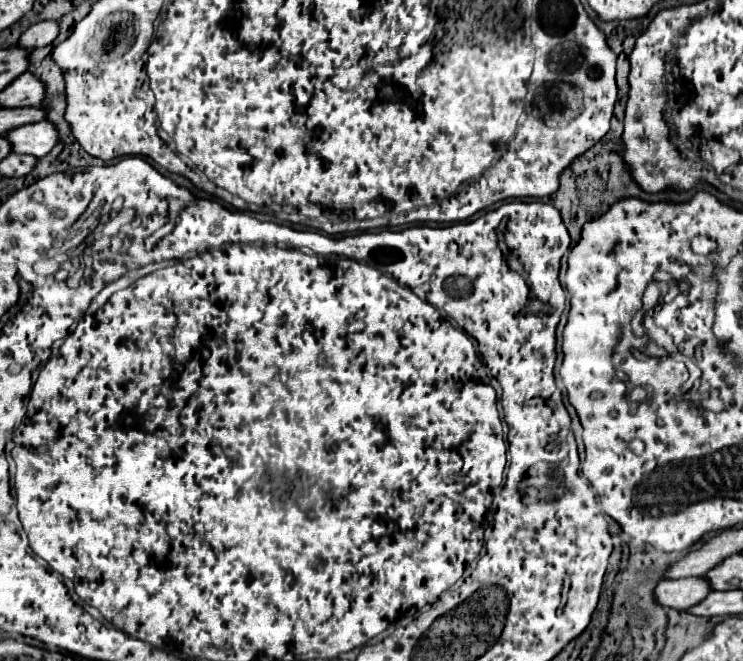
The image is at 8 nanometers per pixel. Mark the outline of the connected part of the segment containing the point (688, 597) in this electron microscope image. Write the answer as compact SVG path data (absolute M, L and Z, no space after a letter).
M680 578L680 580L660 580L654 588L654 600L664 608L688 610L706 598L710 586L702 578Z

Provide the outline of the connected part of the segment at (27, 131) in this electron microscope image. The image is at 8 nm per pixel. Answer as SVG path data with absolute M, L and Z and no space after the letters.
M48 120L36 124L24 124L6 134L14 154L32 154L36 158L46 156L58 142L58 132Z

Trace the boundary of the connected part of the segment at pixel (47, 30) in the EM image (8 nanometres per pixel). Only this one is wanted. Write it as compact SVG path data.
M44 20L38 22L34 26L30 26L22 36L18 46L26 48L26 50L34 50L34 48L44 48L48 44L52 44L58 36L58 22L54 20Z

